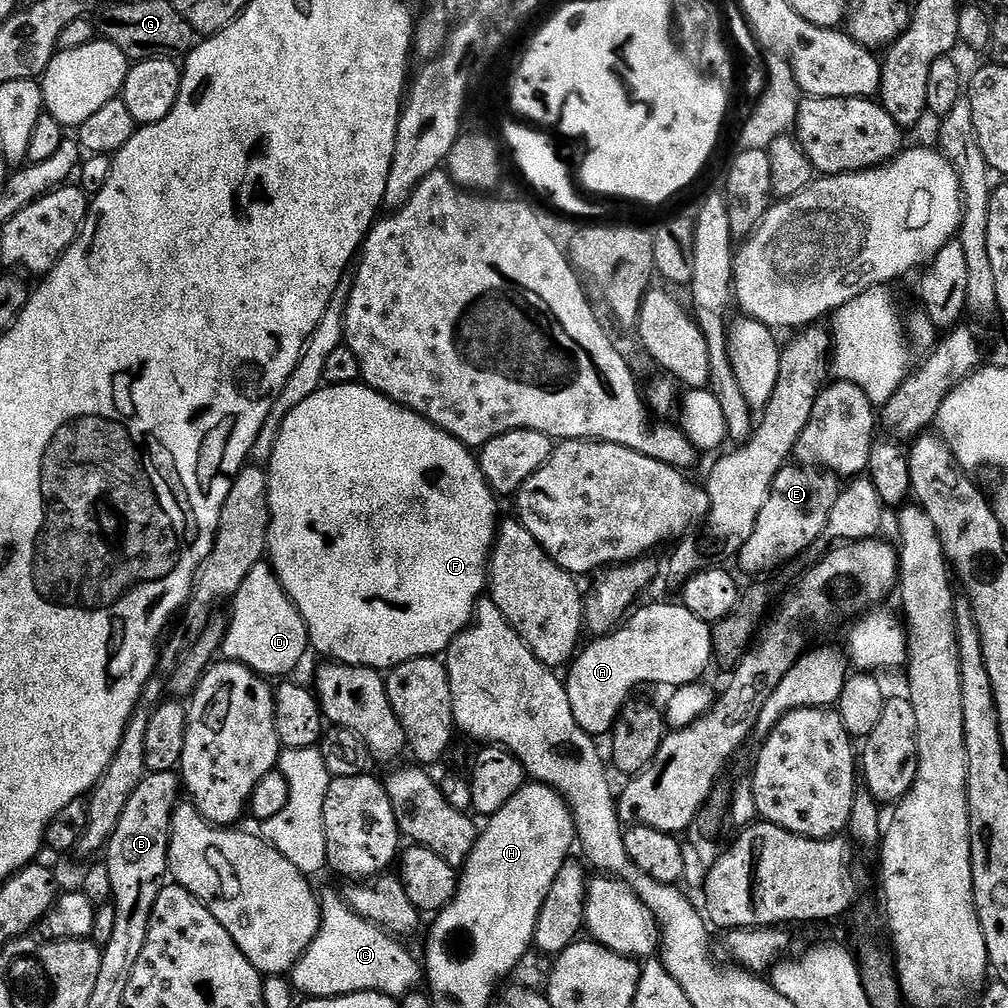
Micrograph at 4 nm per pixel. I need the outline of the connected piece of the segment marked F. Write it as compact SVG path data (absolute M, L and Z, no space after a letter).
M363 382L324 386L314 395L303 397L293 404L296 405L285 414L280 424L280 433L272 444L272 457L266 463L266 560L292 599L292 605L298 614L302 614L311 651L321 652L324 658L338 664L354 664L357 668L377 670L391 670L397 664L404 664L414 658L439 657L447 653L453 638L471 623L476 601L485 595L486 569L498 527L498 497L486 482L473 449L467 448L458 438L446 434L426 418L386 398Z

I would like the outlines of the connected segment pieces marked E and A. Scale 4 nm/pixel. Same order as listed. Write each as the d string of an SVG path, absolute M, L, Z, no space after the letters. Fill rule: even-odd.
M788 462L778 470L770 486L770 494L756 518L751 532L747 533L744 545L740 548L740 568L744 572L762 572L782 559L787 552L804 552L816 539L823 537L827 530L830 510L842 489L841 483L832 473L819 468L801 467L795 462Z
M684 603L637 607L615 630L576 652L567 669L566 687L574 722L593 738L611 733L628 694L639 684L664 683L668 690L695 684L714 663L713 625L692 614Z

